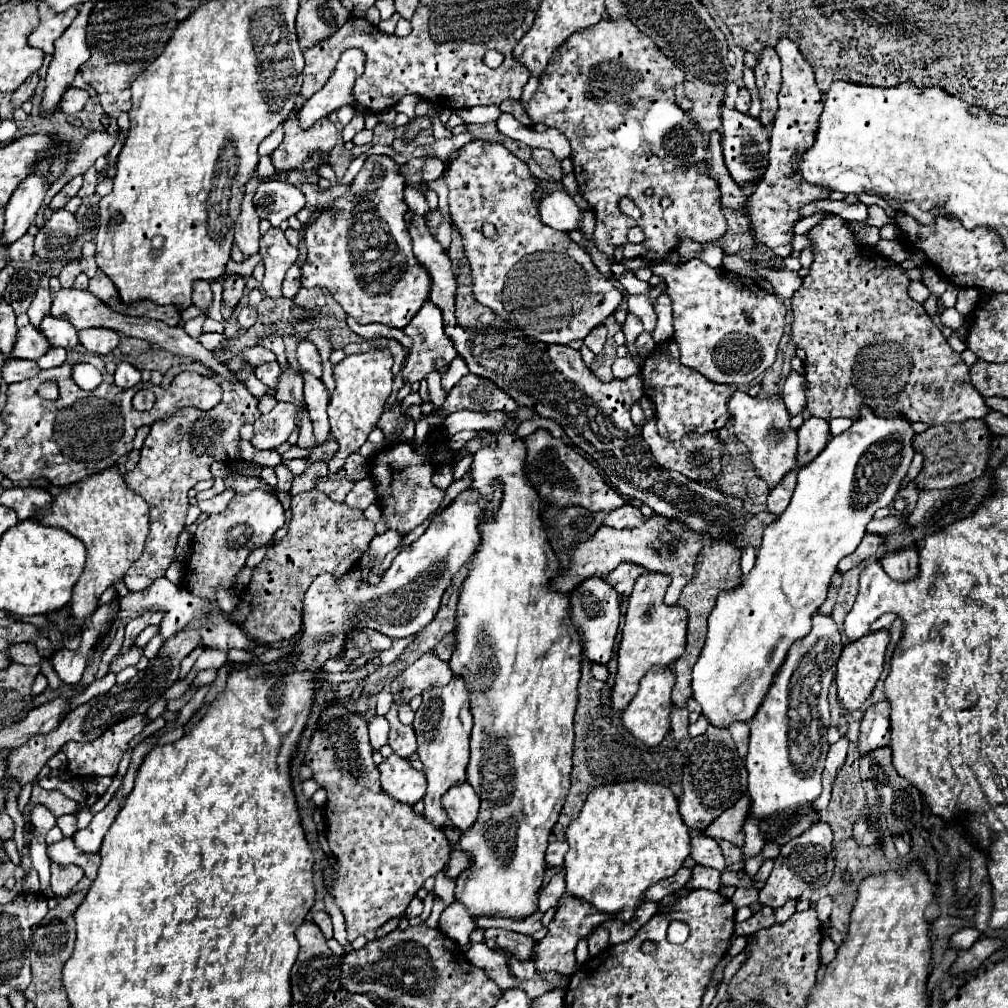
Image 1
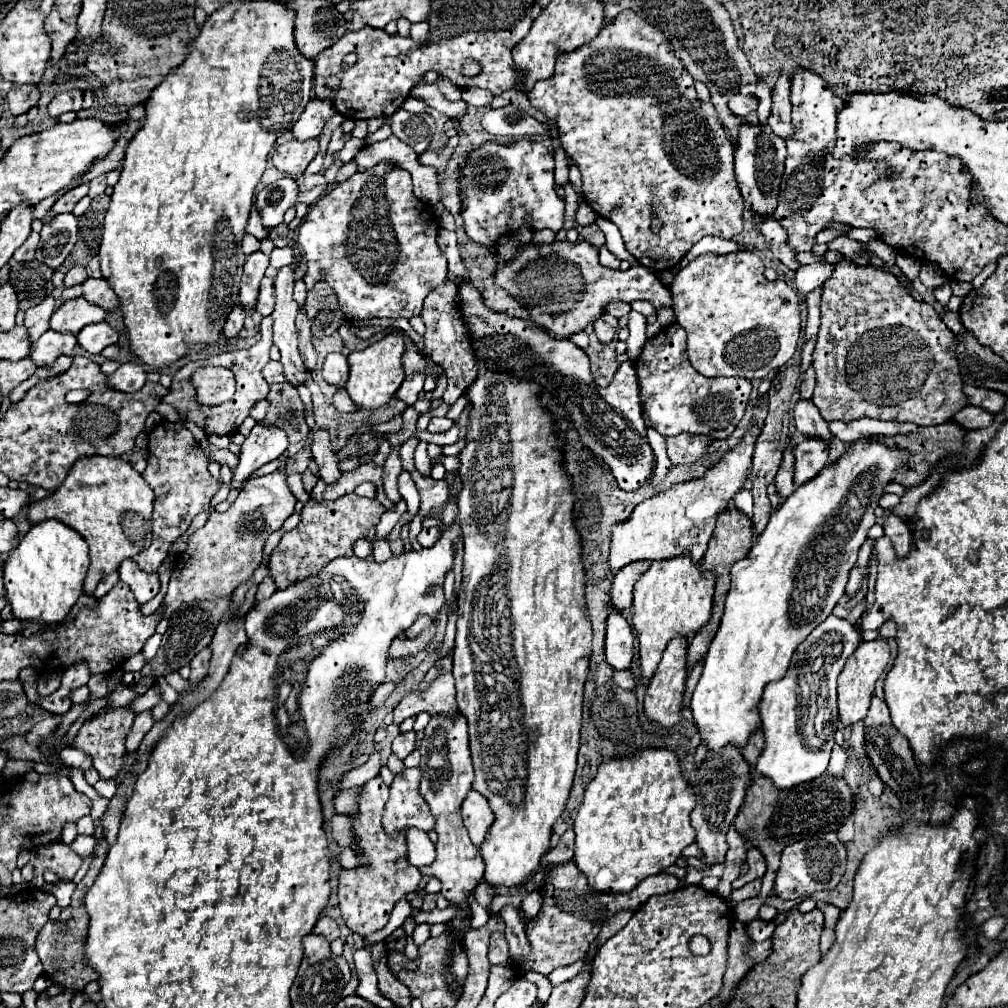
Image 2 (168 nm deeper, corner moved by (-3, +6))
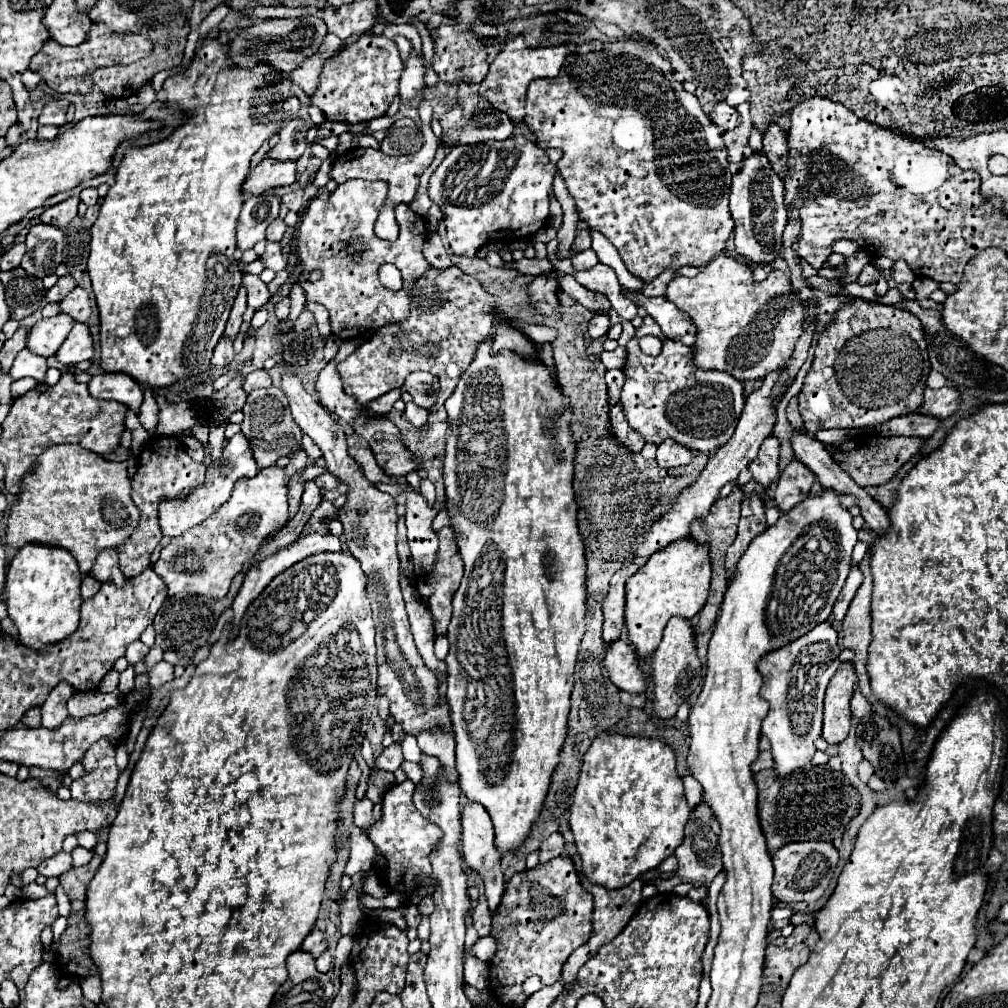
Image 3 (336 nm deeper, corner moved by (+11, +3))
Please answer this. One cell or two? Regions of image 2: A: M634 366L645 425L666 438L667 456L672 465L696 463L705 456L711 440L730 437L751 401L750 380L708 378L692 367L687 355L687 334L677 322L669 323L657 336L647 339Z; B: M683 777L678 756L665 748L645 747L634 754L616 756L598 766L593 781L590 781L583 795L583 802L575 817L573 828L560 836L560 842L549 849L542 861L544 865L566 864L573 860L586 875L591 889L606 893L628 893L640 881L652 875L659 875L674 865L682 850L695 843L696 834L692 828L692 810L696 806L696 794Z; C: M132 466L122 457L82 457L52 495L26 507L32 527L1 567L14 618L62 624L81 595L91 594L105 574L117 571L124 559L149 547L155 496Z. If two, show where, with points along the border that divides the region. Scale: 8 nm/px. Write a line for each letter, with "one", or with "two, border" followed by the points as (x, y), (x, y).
A: two, border (666, 438), (685, 431), (688, 433), (704, 434), (710, 440)
B: two, border (573, 827), (574, 843), (573, 859)
C: two, border (32, 526), (44, 519), (59, 520), (85, 541), (89, 558), (83, 581), (85, 593)

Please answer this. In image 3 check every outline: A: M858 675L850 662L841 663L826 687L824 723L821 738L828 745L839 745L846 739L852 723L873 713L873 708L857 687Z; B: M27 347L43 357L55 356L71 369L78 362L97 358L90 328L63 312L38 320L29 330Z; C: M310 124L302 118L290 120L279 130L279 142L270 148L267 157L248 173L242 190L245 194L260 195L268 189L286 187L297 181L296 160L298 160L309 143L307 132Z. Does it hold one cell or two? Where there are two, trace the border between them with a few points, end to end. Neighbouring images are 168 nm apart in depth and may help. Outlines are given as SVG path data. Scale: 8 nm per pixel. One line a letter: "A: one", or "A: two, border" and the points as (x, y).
A: two, border (856, 686), (850, 699), (850, 720), (852, 722)
B: two, border (77, 322), (71, 328), (55, 352), (55, 355)
C: two, border (267, 157), (270, 156), (276, 160), (294, 161)

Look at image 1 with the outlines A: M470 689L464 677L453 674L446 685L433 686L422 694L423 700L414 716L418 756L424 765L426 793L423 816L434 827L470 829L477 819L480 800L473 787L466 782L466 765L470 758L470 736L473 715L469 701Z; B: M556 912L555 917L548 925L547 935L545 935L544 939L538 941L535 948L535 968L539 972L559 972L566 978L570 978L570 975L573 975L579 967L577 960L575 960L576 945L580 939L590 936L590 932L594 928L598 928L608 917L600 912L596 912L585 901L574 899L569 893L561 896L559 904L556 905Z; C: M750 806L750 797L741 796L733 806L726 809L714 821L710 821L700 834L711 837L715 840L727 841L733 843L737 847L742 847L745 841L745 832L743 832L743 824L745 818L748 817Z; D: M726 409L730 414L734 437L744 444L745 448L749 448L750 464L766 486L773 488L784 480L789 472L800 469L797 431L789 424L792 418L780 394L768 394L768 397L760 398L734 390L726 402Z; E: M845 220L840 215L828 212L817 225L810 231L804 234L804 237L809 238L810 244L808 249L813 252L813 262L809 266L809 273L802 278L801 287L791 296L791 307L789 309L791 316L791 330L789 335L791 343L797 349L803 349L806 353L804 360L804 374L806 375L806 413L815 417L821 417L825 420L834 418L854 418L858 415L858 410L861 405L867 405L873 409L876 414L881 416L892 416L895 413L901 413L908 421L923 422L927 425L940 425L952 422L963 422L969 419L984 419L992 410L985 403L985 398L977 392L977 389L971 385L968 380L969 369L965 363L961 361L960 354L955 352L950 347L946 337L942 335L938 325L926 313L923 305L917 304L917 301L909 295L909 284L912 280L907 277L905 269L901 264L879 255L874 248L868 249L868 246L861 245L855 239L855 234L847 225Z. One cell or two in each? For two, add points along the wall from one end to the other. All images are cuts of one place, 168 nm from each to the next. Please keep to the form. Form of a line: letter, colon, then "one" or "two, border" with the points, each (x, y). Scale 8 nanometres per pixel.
A: two, border (465, 782), (452, 784), (439, 799), (441, 808), (452, 825)
B: one
C: one
D: one
E: one

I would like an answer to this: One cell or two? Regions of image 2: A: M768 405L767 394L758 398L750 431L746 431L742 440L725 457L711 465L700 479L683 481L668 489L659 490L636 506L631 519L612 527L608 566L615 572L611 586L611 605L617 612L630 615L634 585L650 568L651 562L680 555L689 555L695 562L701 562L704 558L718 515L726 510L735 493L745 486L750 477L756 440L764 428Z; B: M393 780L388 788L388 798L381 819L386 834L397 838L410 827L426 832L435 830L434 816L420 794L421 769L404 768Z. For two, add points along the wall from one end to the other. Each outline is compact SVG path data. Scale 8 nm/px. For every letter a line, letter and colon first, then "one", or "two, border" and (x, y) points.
A: two, border (651, 561), (646, 559), (635, 560), (622, 566), (615, 572)
B: one

